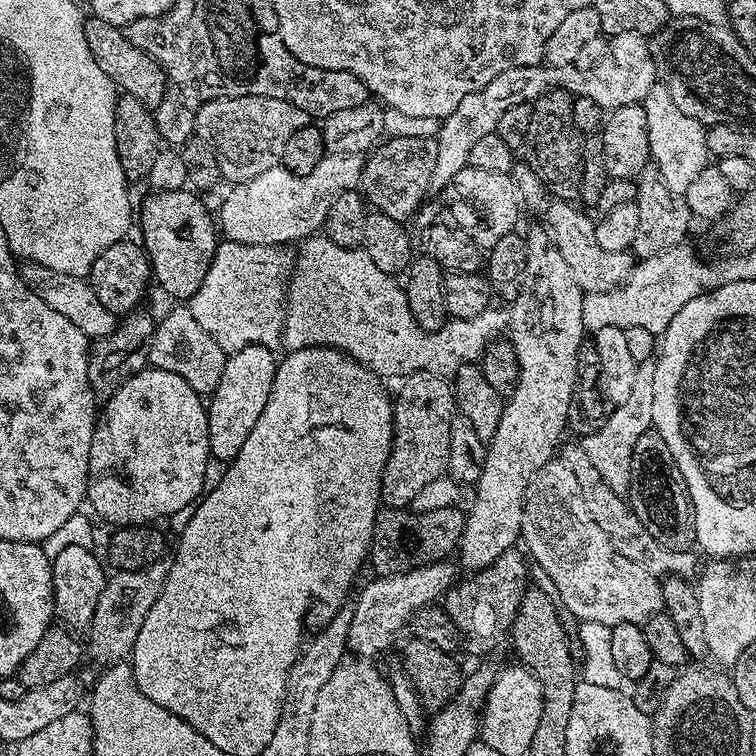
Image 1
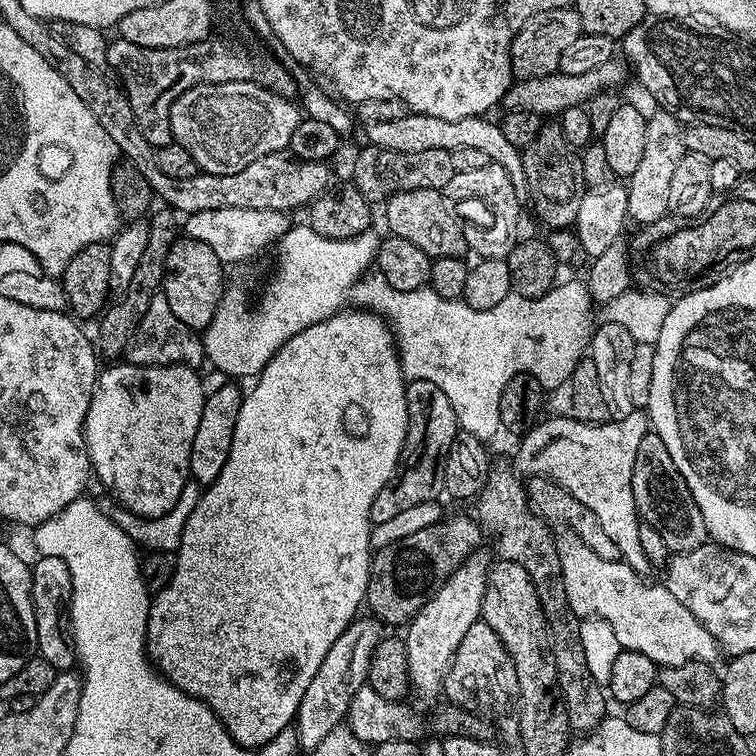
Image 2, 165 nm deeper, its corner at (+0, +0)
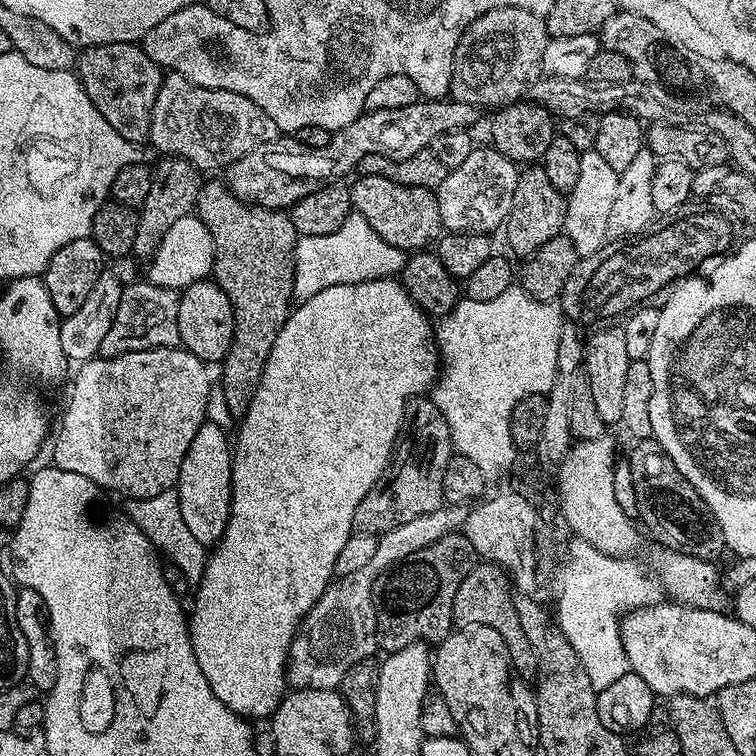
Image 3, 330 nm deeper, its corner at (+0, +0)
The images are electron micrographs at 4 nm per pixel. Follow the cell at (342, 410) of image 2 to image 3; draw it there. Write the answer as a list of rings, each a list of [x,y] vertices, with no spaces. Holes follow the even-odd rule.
[[[396,278],[367,280],[361,284],[339,284],[330,286],[314,298],[297,303],[288,314],[288,320],[282,326],[278,338],[274,338],[274,346],[270,350],[270,358],[266,358],[266,366],[262,370],[262,378],[256,387],[254,398],[239,421],[240,433],[234,436],[232,453],[232,510],[226,522],[225,532],[207,557],[205,573],[201,582],[195,585],[196,601],[192,604],[192,612],[187,617],[188,637],[192,639],[194,658],[198,666],[202,666],[202,674],[206,674],[206,682],[210,682],[210,690],[232,712],[241,718],[253,721],[271,717],[286,695],[286,669],[288,651],[292,639],[310,609],[322,598],[322,594],[332,583],[335,562],[342,546],[352,536],[354,529],[354,510],[358,510],[358,502],[370,494],[370,490],[379,484],[390,467],[398,437],[402,432],[404,412],[408,409],[408,401],[414,396],[427,393],[438,379],[438,369],[442,361],[436,342],[433,325],[424,309],[419,308],[410,298],[404,285]]]

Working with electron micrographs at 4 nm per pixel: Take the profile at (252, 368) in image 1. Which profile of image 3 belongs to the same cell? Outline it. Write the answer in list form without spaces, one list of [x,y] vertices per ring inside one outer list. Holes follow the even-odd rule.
[[[206,420],[198,428],[198,433],[194,434],[194,439],[190,442],[176,479],[175,490],[179,496],[179,512],[182,514],[182,520],[192,536],[206,548],[214,546],[220,540],[232,510],[232,453],[230,438],[229,436],[227,438],[223,428],[212,420]]]

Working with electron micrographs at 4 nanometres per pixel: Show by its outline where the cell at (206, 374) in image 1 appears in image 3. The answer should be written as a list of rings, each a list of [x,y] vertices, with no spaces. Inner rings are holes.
[[[147,282],[132,285],[129,283],[118,302],[114,322],[110,322],[110,330],[106,330],[106,338],[102,338],[99,355],[121,356],[127,352],[141,352],[151,348],[181,347],[178,334],[179,301],[180,292],[177,289],[154,286]]]

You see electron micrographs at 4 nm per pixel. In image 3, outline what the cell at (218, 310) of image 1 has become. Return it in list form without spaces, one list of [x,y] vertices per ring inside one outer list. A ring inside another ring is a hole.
[[[350,214],[338,230],[321,236],[300,236],[296,241],[296,273],[293,297],[303,302],[322,290],[339,284],[361,284],[367,280],[395,277],[404,268],[405,252],[378,238],[361,216]]]

